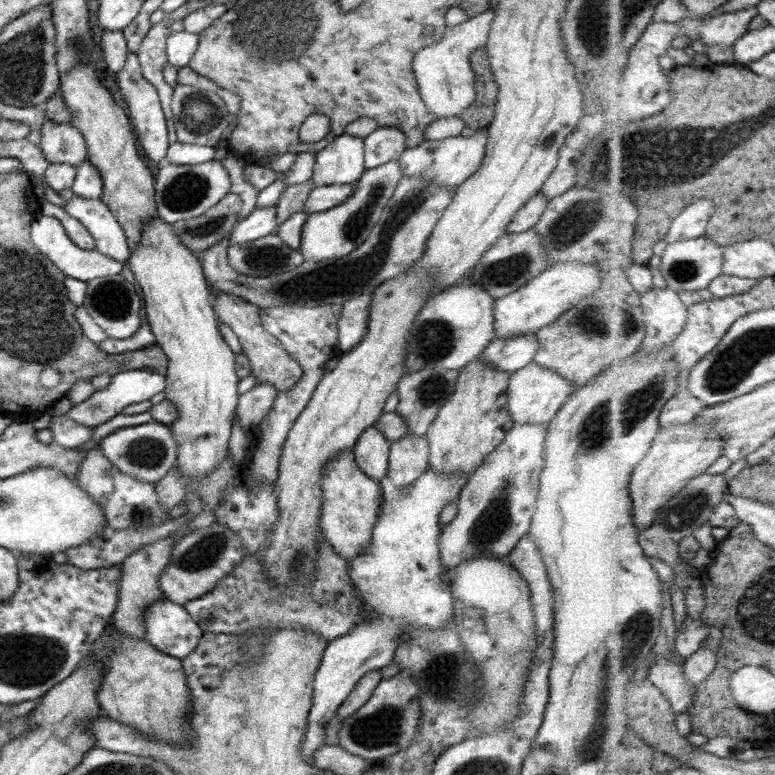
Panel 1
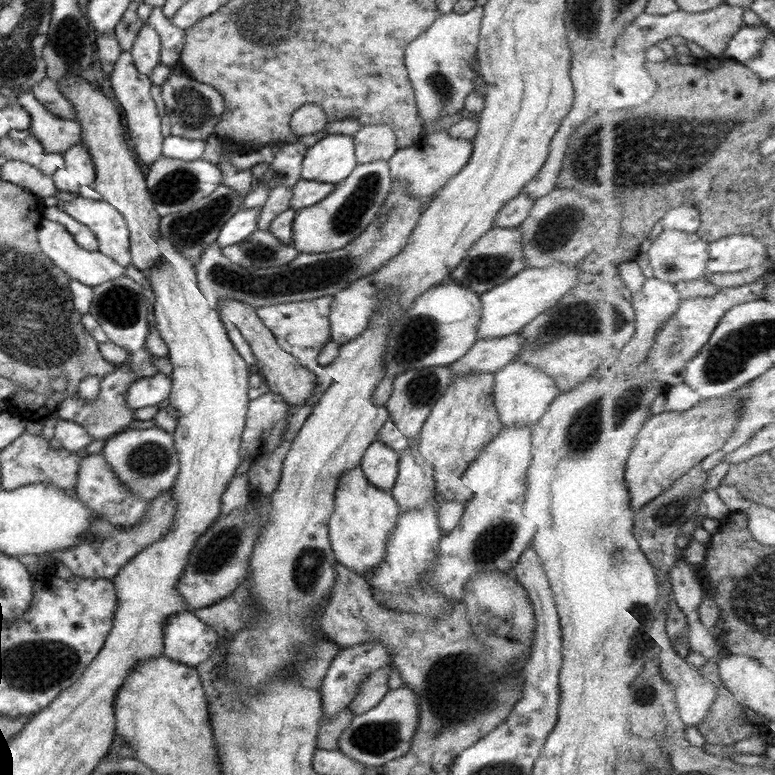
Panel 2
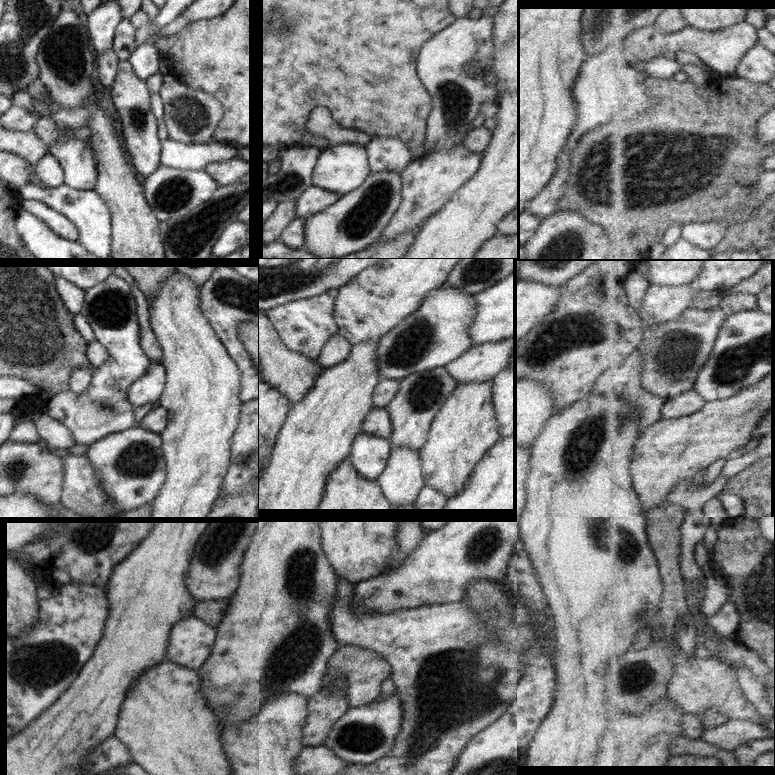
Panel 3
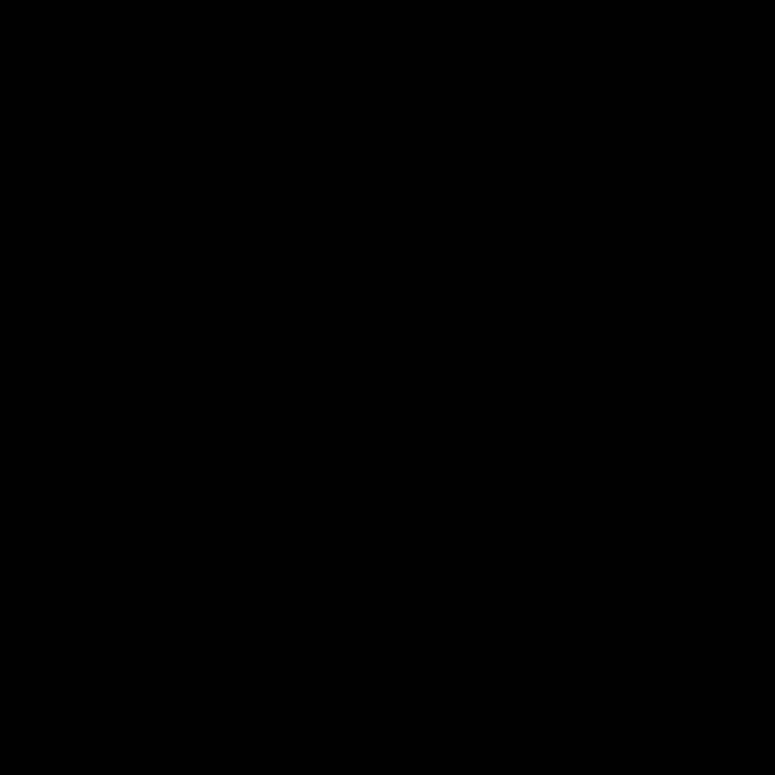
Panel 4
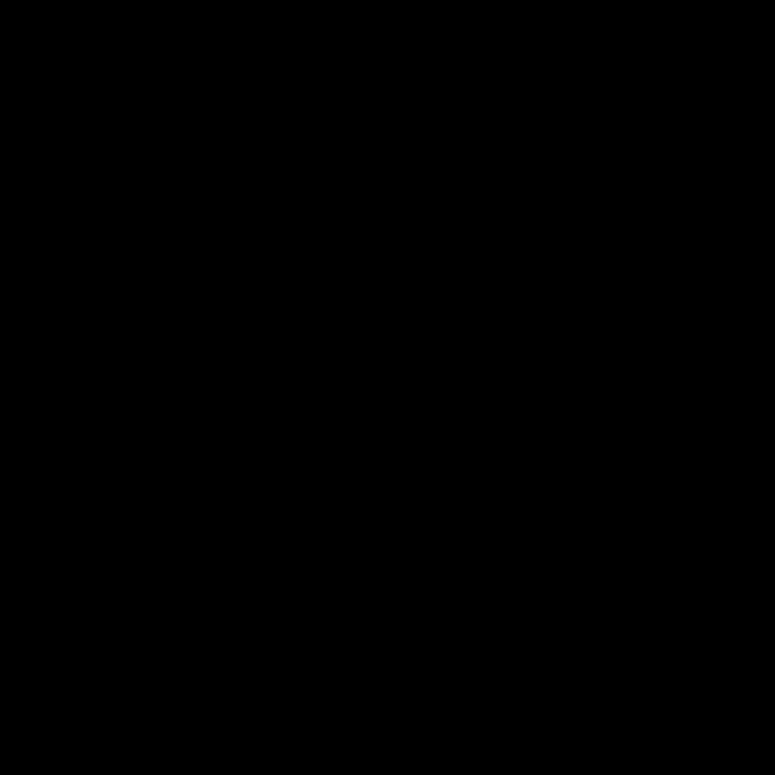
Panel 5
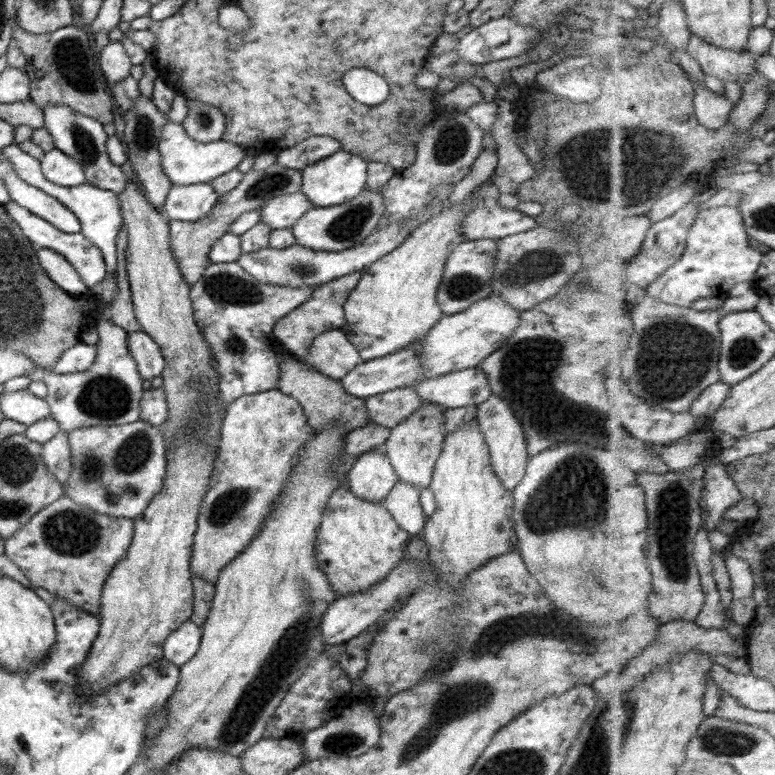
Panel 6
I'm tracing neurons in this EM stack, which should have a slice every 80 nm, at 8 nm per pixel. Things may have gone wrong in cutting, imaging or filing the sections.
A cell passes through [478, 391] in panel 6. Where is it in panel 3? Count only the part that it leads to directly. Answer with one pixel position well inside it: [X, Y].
[482, 362]

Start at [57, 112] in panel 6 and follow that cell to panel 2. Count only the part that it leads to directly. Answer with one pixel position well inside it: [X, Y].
[78, 171]

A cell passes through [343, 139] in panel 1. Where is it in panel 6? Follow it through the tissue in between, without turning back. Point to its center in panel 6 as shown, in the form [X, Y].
[328, 183]

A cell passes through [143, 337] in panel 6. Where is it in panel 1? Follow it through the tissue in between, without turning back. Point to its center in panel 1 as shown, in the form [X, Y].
[133, 387]

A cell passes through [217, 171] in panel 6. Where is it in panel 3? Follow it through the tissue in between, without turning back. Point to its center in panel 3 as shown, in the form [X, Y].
[193, 156]

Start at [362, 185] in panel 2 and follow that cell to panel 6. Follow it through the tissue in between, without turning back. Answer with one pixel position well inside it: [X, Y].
[335, 229]

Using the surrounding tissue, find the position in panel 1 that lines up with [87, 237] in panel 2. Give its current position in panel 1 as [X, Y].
[79, 231]

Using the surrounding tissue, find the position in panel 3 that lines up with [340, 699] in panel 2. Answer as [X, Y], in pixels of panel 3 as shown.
[332, 698]

